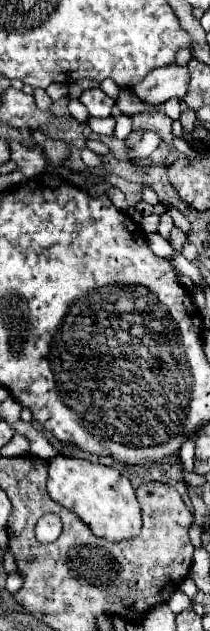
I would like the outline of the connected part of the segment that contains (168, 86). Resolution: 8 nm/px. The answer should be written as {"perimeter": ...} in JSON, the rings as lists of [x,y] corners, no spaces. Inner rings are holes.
{"perimeter":[[[177,62],[161,66],[161,70],[151,70],[133,86],[133,92],[153,106],[161,106],[169,98],[183,98],[185,90],[189,90],[189,66]]]}

